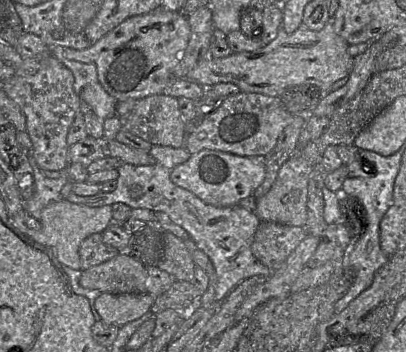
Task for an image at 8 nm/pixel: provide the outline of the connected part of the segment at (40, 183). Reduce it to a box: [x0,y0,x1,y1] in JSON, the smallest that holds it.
[24,156,69,220]

